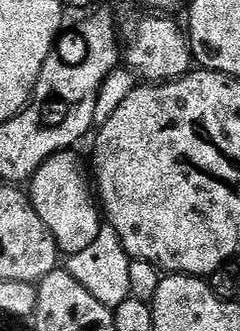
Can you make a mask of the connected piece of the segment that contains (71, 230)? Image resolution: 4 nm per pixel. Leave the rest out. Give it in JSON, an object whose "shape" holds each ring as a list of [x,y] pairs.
{"shape":[[[73,149],[56,153],[31,179],[32,188],[28,190],[32,206],[56,238],[61,253],[67,257],[77,255],[94,244],[104,225],[87,159],[78,153]]]}

